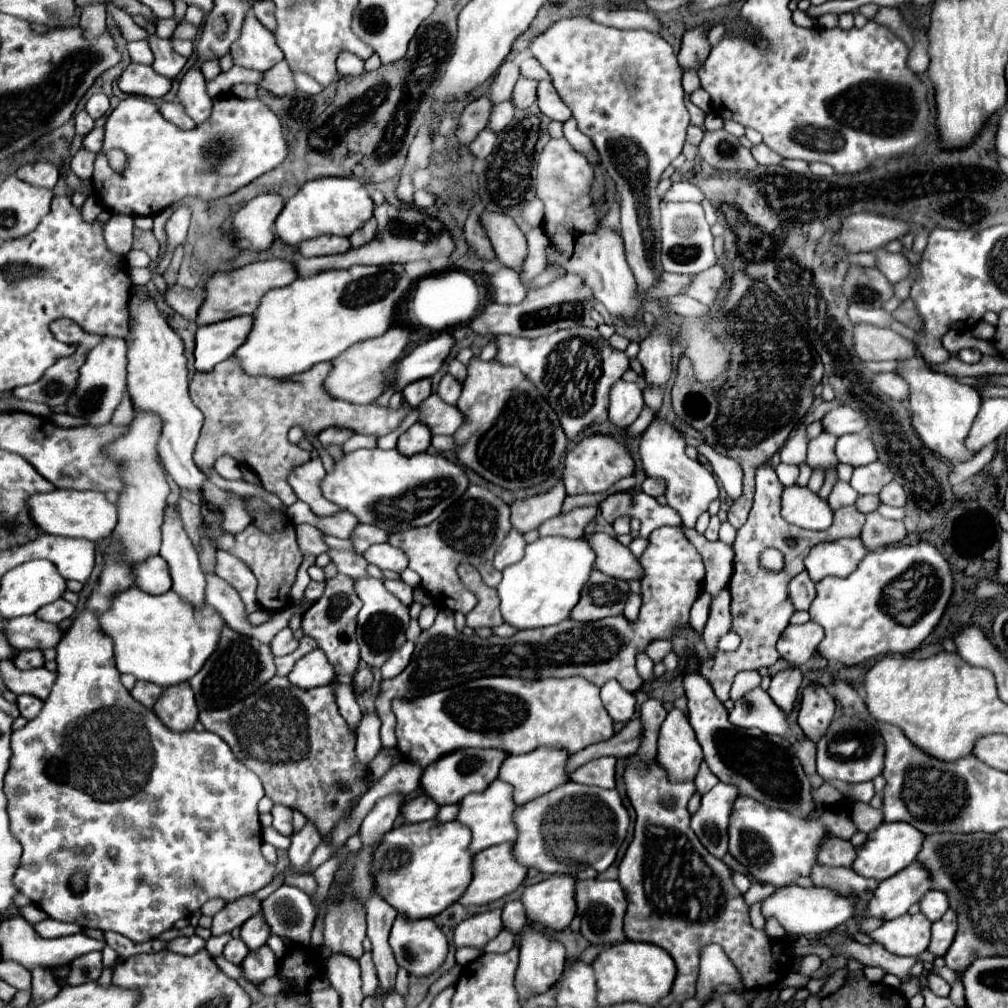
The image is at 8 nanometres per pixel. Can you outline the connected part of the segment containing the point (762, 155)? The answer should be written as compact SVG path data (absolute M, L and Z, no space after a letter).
M765 143L753 145L753 147L751 147L751 153L753 153L755 161L761 163L761 165L777 165L777 163L783 161L783 157L777 155L773 149L769 149Z

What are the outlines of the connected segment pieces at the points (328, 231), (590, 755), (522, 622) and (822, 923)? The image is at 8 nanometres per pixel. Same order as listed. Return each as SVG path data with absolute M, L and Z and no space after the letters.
M321 177L307 181L297 195L293 195L275 221L275 235L287 245L299 245L301 241L319 235L343 235L349 237L361 229L373 217L373 201L365 185L347 177Z
M639 719L635 721L629 721L619 733L615 733L611 739L607 741L601 741L601 743L595 743L595 745L589 745L585 749L581 749L579 753L571 755L569 761L567 761L567 773L575 771L577 767L585 765L587 761L591 759L597 759L597 757L627 757L631 753L637 751L639 747L639 731L641 731L641 723Z
M553 535L529 543L525 547L525 557L503 569L503 581L497 587L505 623L517 629L533 629L565 621L577 605L581 587L593 571L593 563L595 555L585 537L563 539L561 535Z
M789 885L777 889L773 895L761 901L761 915L765 919L777 919L777 923L785 929L787 935L803 935L803 937L819 937L833 931L837 925L845 923L853 913L853 903L843 899L831 889L823 887L799 887Z

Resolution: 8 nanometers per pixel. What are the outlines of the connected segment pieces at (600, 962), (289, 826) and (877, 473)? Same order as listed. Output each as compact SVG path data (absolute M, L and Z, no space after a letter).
M623 941L603 949L593 961L597 977L597 1001L601 1007L611 1007L617 1003L641 1003L645 1007L655 1007L665 995L669 995L675 979L675 963L669 953L651 943Z
M275 805L271 809L271 815L273 815L273 827L285 835L285 837L291 837L293 835L293 819L291 819L291 809L289 807L283 807L283 805Z
M873 461L871 465L863 465L853 471L851 487L861 495L879 493L891 479L893 479L893 471L889 469L889 465L881 461Z

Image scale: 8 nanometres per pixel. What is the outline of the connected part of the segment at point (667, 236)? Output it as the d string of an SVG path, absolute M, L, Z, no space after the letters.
M661 201L661 243L663 243L663 269L669 273L695 275L715 265L711 227L705 221L705 213L699 203Z

